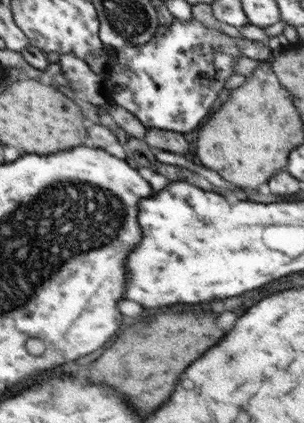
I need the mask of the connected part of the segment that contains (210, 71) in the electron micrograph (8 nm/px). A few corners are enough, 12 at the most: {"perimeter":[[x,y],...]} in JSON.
{"perimeter":[[194,18],[116,50],[109,104],[185,134],[242,56]]}

